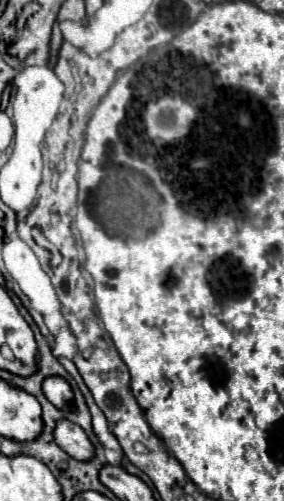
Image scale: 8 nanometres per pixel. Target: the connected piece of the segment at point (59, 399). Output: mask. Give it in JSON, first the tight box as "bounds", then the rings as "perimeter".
{"bounds":[42,375,72,409],"perimeter":[[[58,375],[46,377],[42,383],[42,391],[46,395],[46,399],[56,405],[58,409],[68,409],[70,401],[72,401],[72,389],[66,383],[66,379],[60,379]]]}

